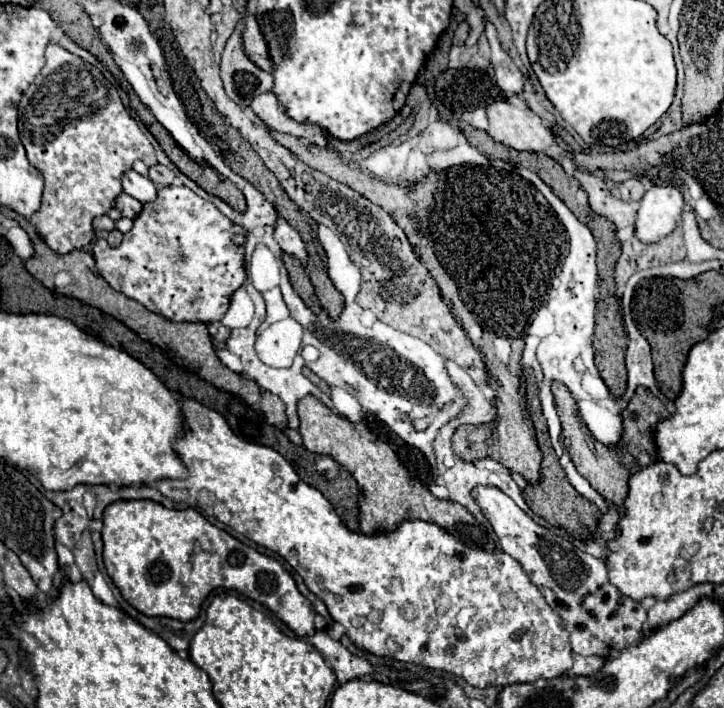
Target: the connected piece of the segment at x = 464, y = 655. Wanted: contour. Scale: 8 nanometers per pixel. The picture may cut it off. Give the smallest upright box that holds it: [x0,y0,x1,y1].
[158,399,574,689]

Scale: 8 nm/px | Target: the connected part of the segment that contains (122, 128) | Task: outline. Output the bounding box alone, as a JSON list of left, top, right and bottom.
[18,43,158,253]

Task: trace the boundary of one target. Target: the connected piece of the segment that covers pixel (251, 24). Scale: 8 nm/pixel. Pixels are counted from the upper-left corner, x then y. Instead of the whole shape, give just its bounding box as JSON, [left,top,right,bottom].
[244,15,274,71]

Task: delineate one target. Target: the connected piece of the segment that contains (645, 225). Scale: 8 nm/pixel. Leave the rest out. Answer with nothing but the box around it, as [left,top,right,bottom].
[636,185,684,243]

